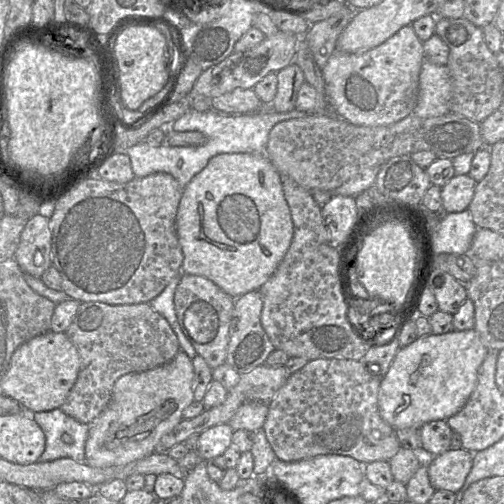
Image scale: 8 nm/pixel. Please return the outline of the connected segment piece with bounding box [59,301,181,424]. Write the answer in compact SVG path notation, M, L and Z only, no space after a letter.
M99 301L81 302L65 333L77 348L81 364L76 382L59 408L65 414L86 424L95 420L108 406L114 384L121 376L164 365L170 362L181 349L168 321L148 303L110 305Z

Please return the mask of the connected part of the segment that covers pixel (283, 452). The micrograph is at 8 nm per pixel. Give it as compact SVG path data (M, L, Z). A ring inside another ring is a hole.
M338 358L309 360L300 370L290 374L269 403L262 427L277 458L284 462L295 462L336 454L350 456L363 464L389 461L400 449L400 444L396 431L382 419L379 412L378 391L381 379L371 374L367 365L361 361Z

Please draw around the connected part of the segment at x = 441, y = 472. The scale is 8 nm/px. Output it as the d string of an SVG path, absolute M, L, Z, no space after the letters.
M459 448L426 459L428 476L435 490L458 492L473 465L473 453Z

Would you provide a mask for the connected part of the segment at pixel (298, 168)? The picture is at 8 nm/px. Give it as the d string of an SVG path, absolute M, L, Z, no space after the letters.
M331 108L330 113L327 112L316 112L311 114L306 114L303 117L284 120L276 125L271 129L268 137L268 143L266 146L266 156L274 165L274 167L278 170L278 172L282 176L287 176L293 179L297 184L301 187L305 188L306 190L313 190L313 189L320 189L320 190L332 190L341 186L347 180L352 178L353 176L357 175L358 173L362 172L366 168L370 167L381 167L386 161L393 157L401 156L401 155L411 155L414 152L421 151L421 150L428 150L432 151L437 158L449 158L453 159L461 154L465 153L475 153L479 149L484 147L484 140L481 135L480 130L480 123L475 121L469 120L468 118L461 116L459 114L455 114L449 112L445 115L439 117L432 117L432 118L420 118L416 116L413 112L410 113L407 117L403 118L402 120L385 126L356 126L348 122L347 120L335 115Z

